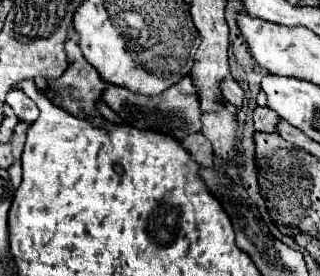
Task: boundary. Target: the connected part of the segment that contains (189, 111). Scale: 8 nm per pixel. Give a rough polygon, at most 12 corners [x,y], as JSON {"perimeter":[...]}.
{"perimeter":[[191,75],[159,95],[109,85],[125,123],[183,141],[201,129]]}

